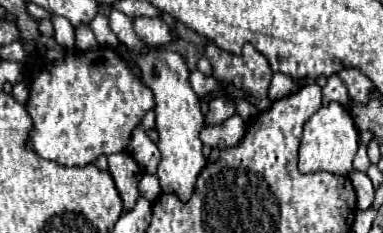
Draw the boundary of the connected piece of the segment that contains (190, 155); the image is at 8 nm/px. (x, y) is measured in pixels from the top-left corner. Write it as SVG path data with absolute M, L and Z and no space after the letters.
M127 48L129 56L135 60L135 64L141 68L143 80L147 86L151 86L155 94L155 114L157 114L157 130L159 130L159 152L163 156L157 178L161 182L163 192L175 192L183 202L191 198L195 178L199 176L201 168L207 164L201 148L203 142L199 140L199 130L205 122L201 108L199 108L199 96L193 92L189 84L189 68L181 54L161 48L149 48L147 52L135 52Z

